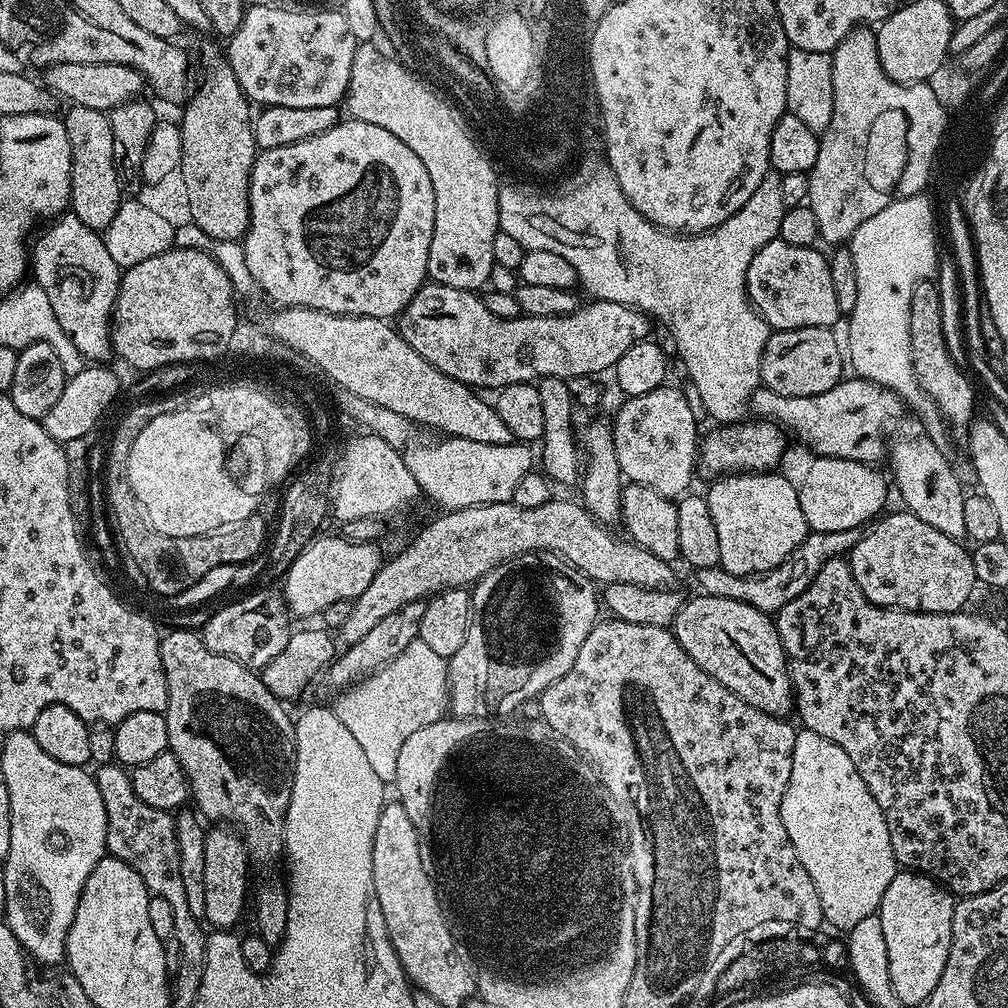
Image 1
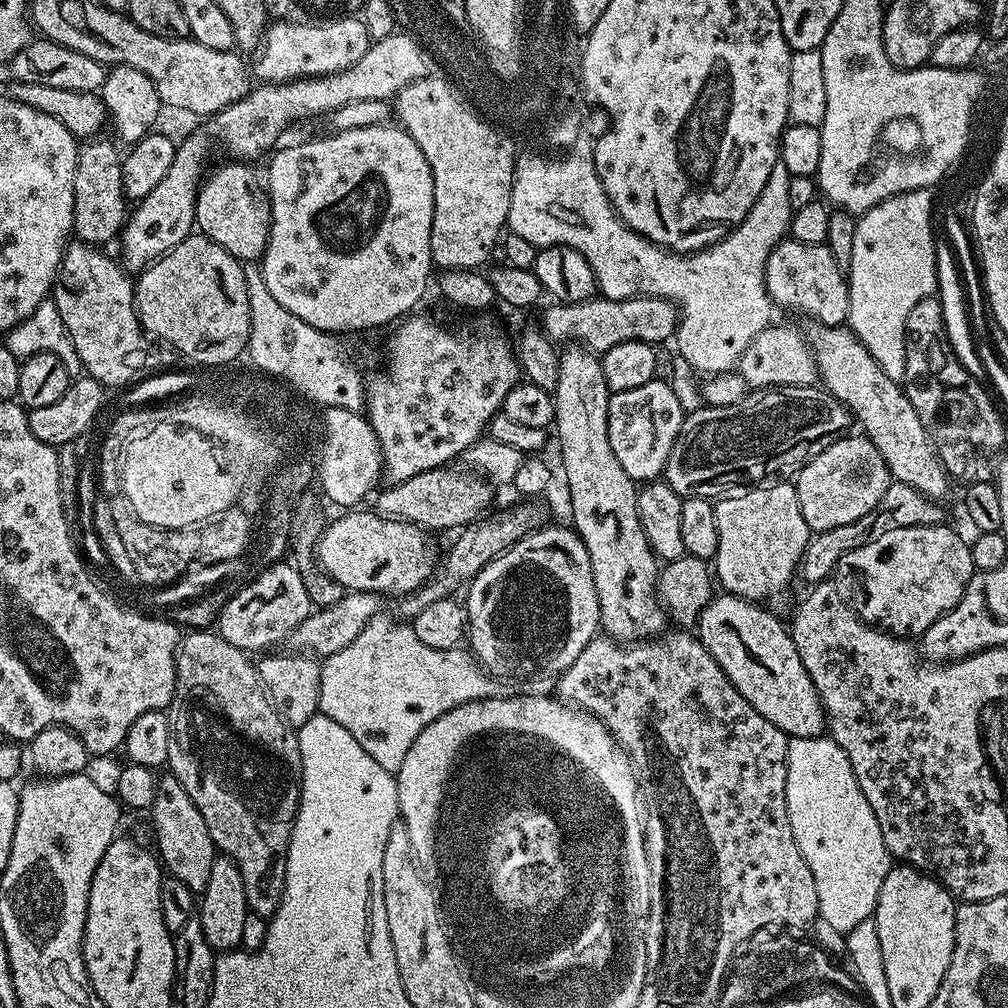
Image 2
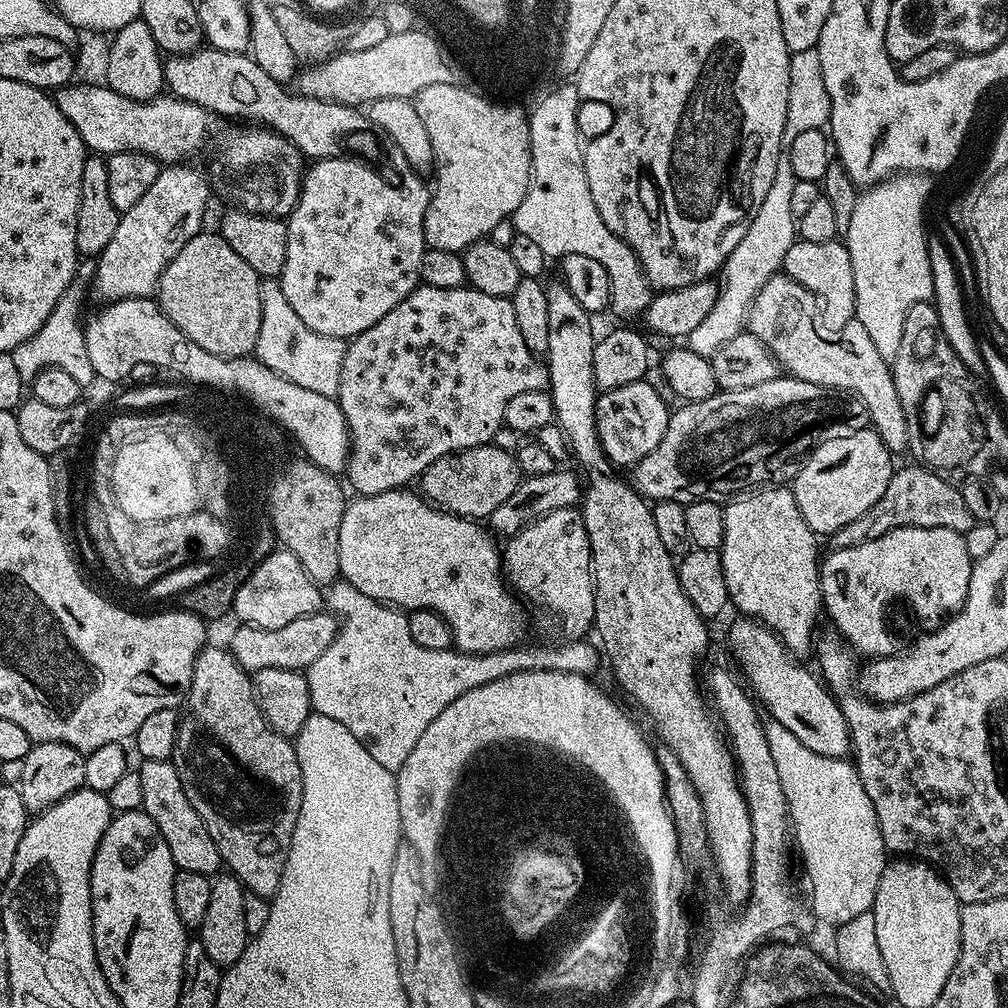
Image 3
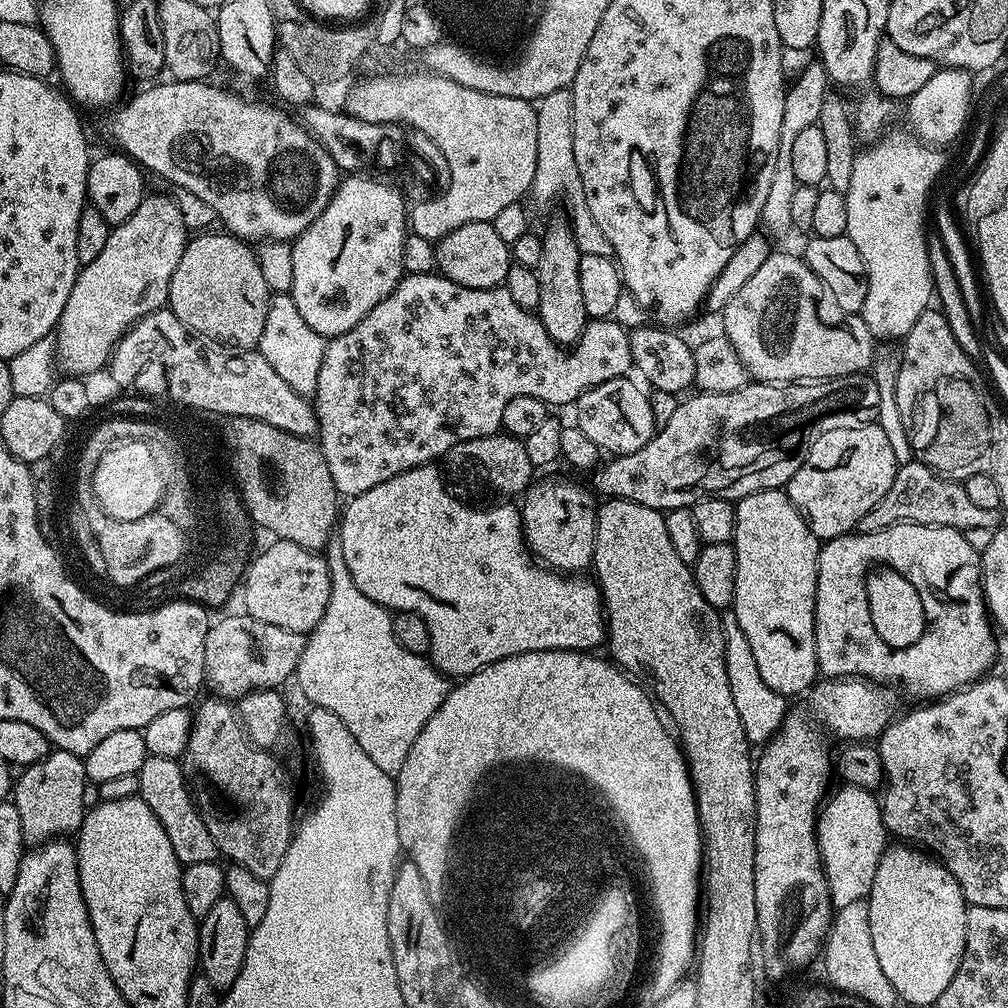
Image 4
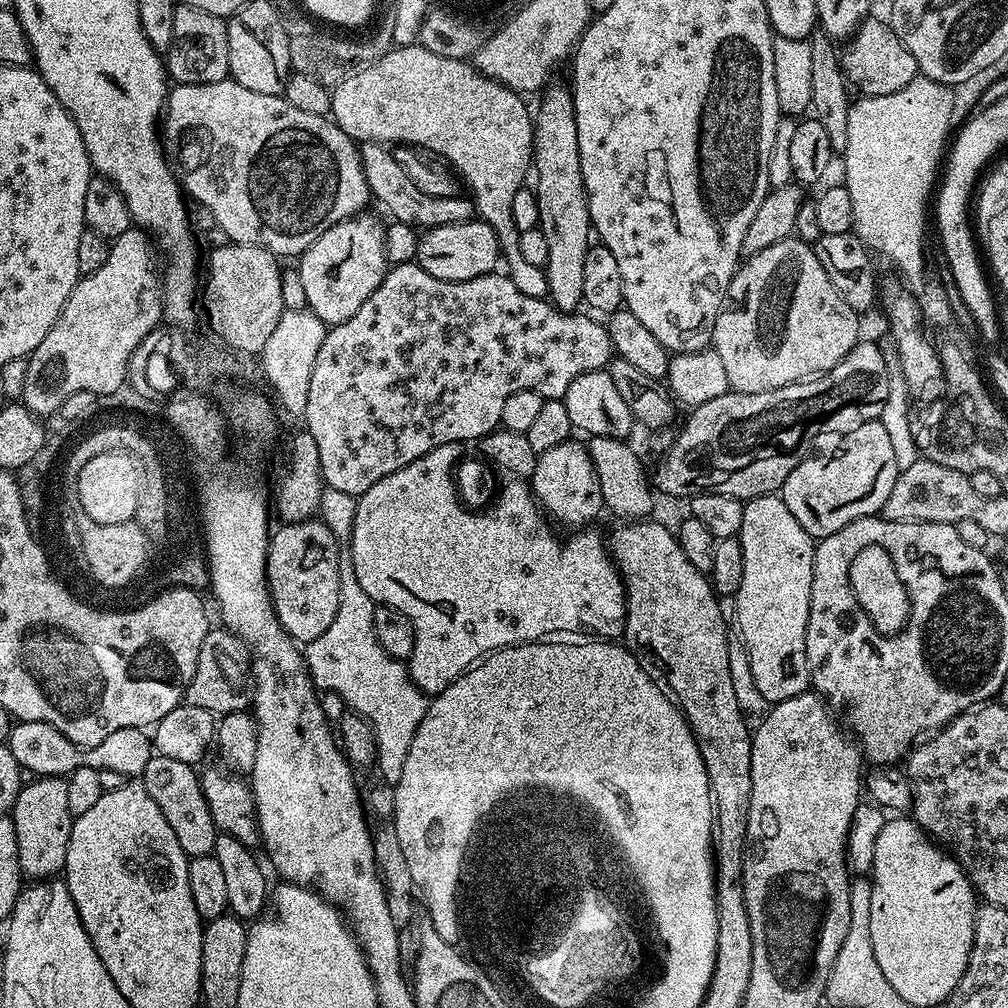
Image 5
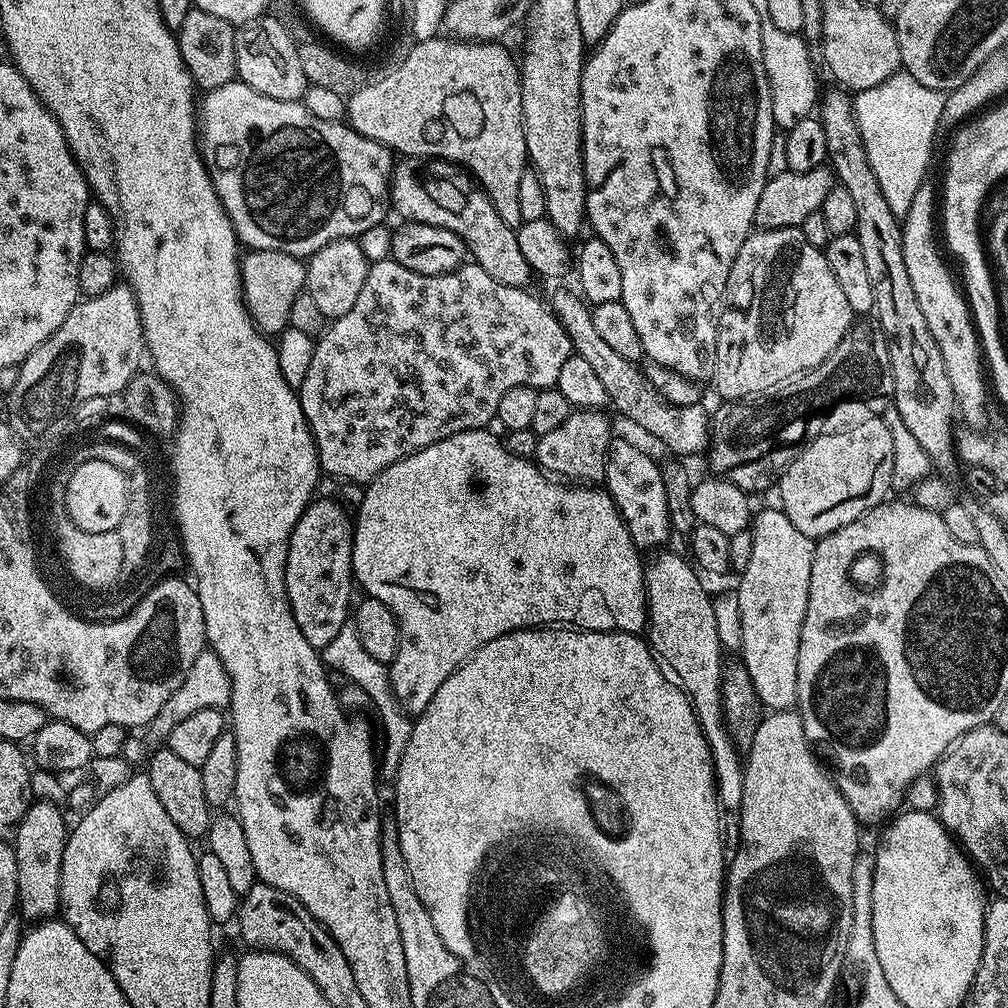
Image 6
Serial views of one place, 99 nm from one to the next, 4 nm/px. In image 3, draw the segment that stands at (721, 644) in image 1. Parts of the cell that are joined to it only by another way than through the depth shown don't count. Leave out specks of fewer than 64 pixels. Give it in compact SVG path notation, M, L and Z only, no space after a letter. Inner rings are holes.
M747 618L736 619L740 620L734 621L728 628L728 644L732 647L737 662L744 667L744 676L748 679L747 687L754 693L755 699L759 701L762 708L762 703L764 703L765 710L769 712L767 715L773 720L782 722L782 726L786 726L786 730L790 730L790 734L794 734L794 738L798 738L798 742L802 742L802 746L814 750L814 754L826 754L826 758L847 757L852 751L852 732L848 728L837 697L825 687L821 677L813 669L812 673L810 669L803 668L800 665L803 663L793 656L780 643L779 638L768 631L763 624Z

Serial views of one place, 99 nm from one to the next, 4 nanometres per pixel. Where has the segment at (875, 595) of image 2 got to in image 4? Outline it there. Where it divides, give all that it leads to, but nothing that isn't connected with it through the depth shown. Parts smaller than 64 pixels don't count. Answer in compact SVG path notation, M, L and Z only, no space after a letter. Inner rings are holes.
M895 524L889 528L883 528L877 532L861 532L853 530L842 536L835 536L833 540L825 540L820 545L820 557L816 563L816 601L814 602L814 646L816 647L816 667L828 678L859 678L873 682L896 682L892 680L904 680L904 688L912 696L917 696L917 701L931 702L937 698L943 698L951 692L959 692L967 684L981 679L993 671L998 660L996 652L996 640L992 637L994 625L988 615L988 606L984 602L984 582L980 574L981 553L966 542L963 531L959 528L943 528L942 526L926 526L925 524ZM873 566L887 566L894 571L902 573L910 582L916 584L921 591L922 605L925 606L925 632L913 645L904 649L892 649L878 638L874 625L870 620L870 606L867 605L867 582L865 577Z

